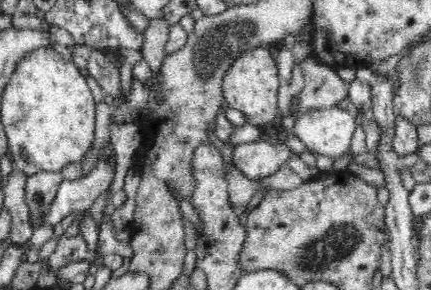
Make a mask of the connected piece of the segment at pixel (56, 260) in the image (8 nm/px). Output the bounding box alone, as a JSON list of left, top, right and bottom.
[48,235,95,271]

